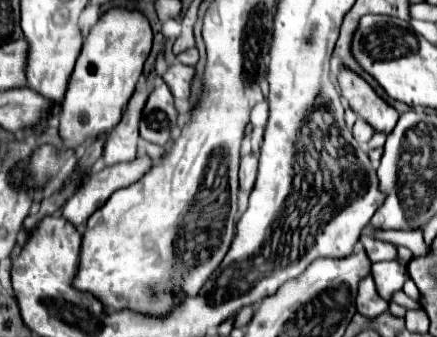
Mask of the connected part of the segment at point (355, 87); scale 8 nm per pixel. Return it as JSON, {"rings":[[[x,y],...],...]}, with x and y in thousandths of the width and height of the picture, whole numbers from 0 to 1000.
{"rings":[[[776,196],[776,261],[780,279],[799,297],[799,315],[840,356],[863,392],[895,392],[913,350],[913,332],[890,315],[854,261],[849,249],[826,231],[817,214],[799,208],[794,196]]]}

